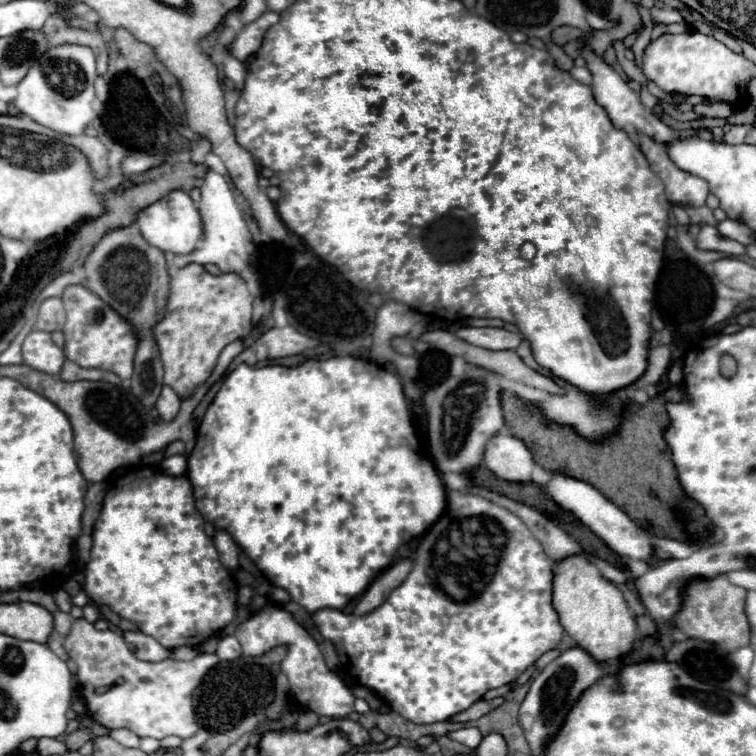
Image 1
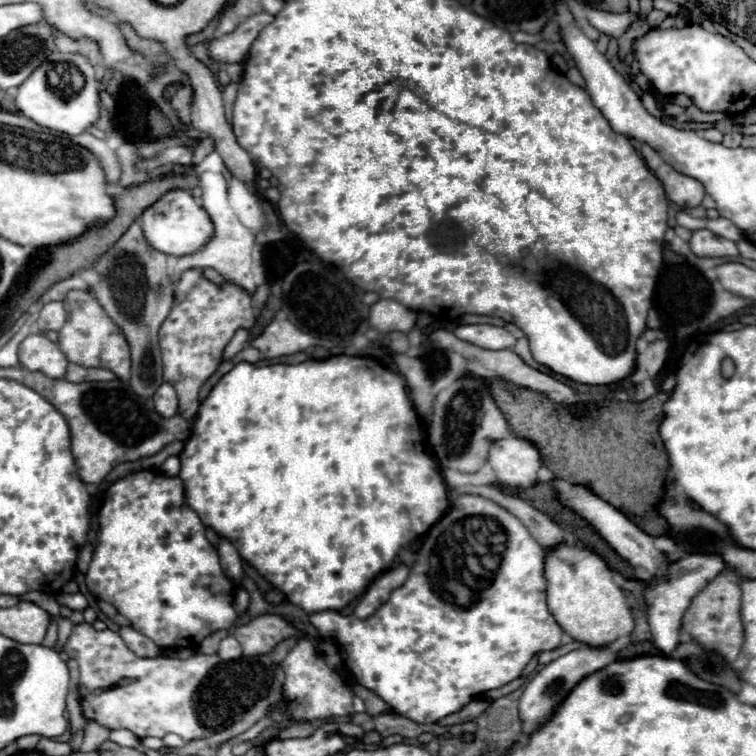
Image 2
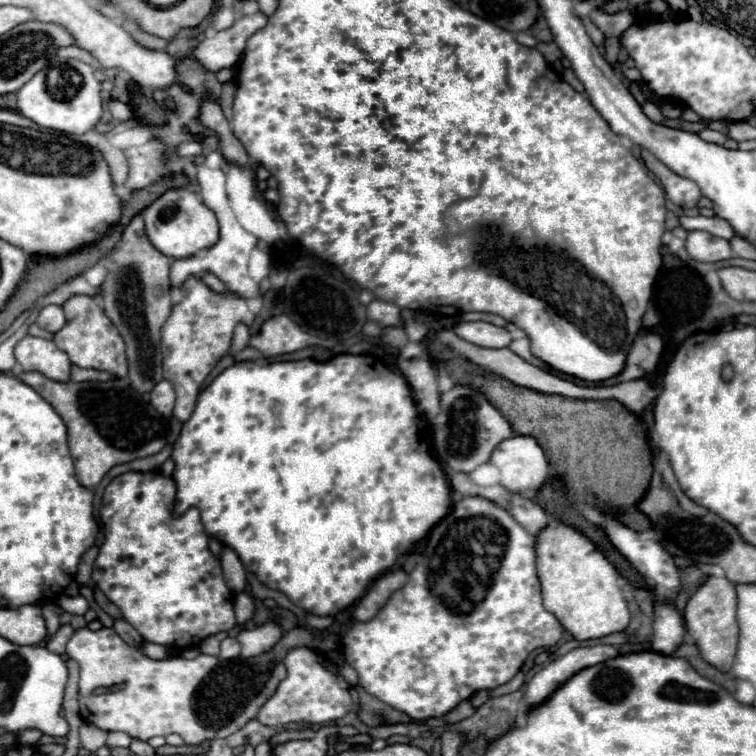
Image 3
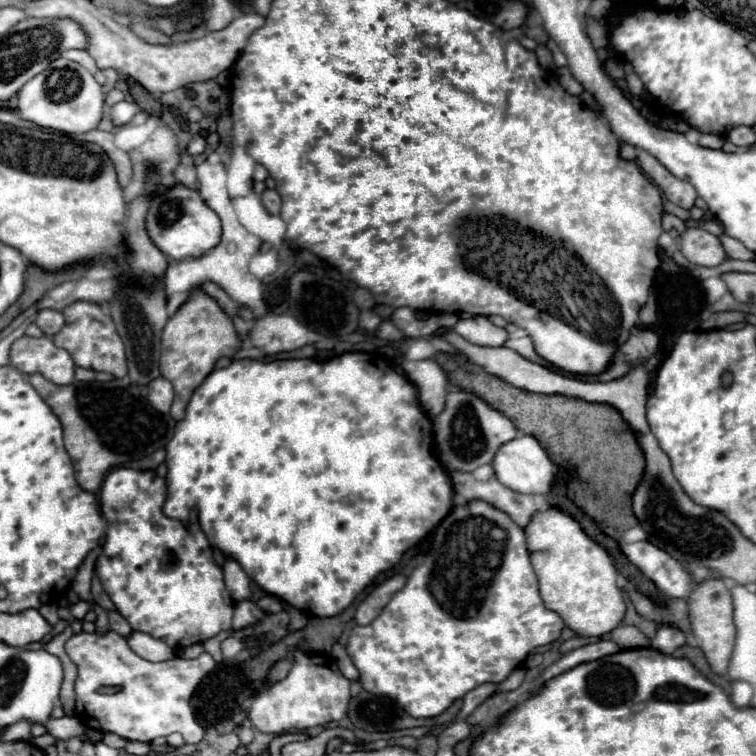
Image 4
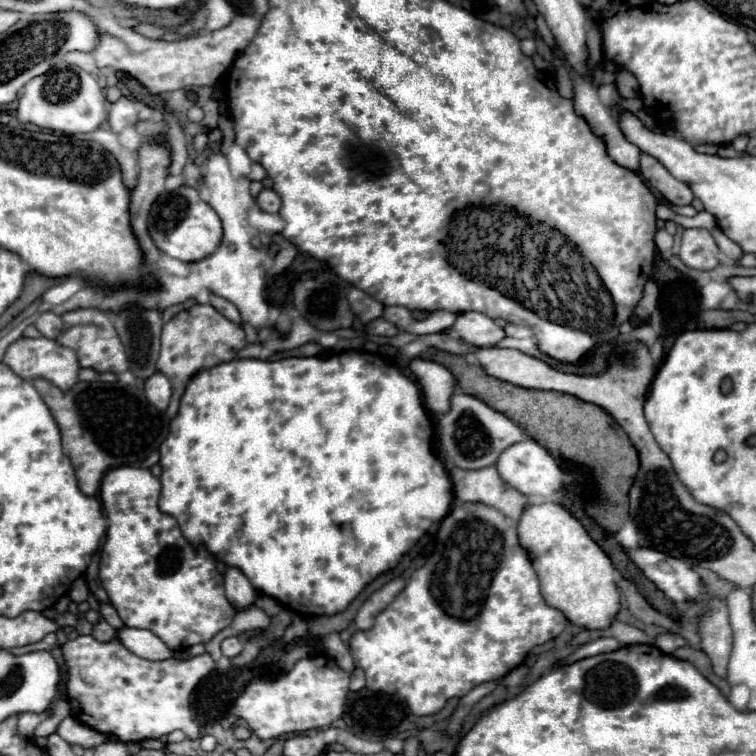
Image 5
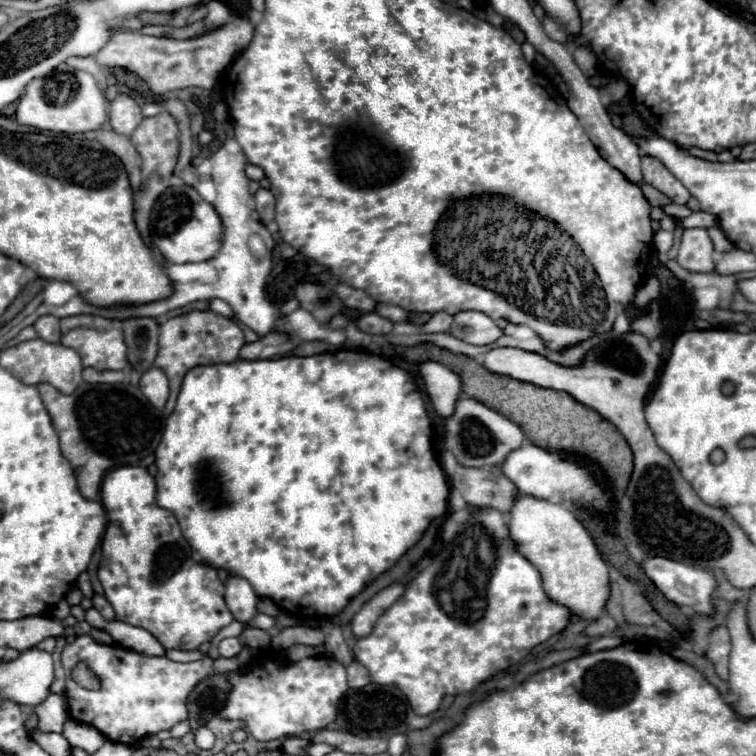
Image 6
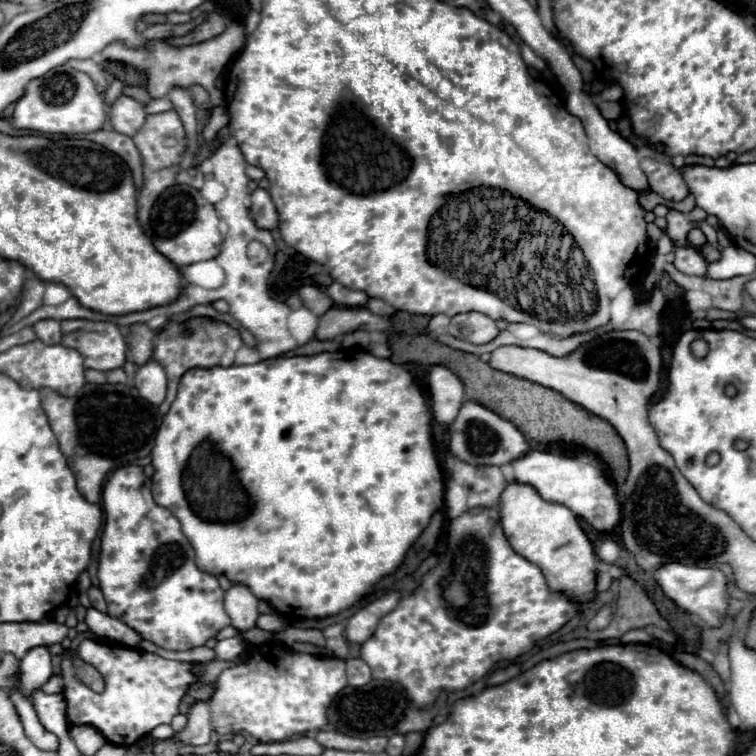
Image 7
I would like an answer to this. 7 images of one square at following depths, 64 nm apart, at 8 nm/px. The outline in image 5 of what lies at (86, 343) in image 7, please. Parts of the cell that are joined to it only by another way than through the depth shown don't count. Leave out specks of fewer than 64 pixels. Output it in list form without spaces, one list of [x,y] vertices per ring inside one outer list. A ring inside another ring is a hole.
[[[76,324],[62,330],[56,342],[74,350],[80,366],[84,368],[114,374],[128,370],[124,346],[120,344],[114,328],[108,332],[96,324]]]

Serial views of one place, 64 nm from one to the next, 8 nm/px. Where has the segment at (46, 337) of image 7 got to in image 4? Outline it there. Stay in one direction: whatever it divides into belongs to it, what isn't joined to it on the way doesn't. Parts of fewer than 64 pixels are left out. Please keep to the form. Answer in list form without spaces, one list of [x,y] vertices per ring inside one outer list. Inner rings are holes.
[[[46,308],[46,310],[40,310],[40,312],[38,312],[36,324],[38,324],[38,328],[40,328],[46,336],[54,336],[56,332],[60,332],[60,328],[62,328],[66,322],[64,322],[62,312]]]

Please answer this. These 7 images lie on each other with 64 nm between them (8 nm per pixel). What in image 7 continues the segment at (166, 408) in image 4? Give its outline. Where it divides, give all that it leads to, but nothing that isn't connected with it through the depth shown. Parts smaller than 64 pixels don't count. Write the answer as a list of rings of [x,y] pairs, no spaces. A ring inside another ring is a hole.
[[[148,362],[148,364],[140,366],[136,372],[136,378],[134,378],[134,386],[140,392],[140,396],[144,396],[144,400],[148,400],[154,406],[160,406],[166,398],[164,368],[160,368],[160,364],[156,364],[156,362]]]

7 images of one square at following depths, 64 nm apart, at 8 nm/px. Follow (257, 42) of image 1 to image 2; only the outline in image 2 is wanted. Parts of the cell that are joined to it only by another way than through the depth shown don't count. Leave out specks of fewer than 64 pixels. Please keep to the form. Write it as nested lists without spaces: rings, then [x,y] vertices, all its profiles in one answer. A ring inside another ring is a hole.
[[[260,12],[244,20],[232,34],[226,34],[218,40],[208,42],[210,56],[218,62],[244,62],[248,56],[252,42],[258,38],[262,28],[274,22],[274,16],[268,12]]]

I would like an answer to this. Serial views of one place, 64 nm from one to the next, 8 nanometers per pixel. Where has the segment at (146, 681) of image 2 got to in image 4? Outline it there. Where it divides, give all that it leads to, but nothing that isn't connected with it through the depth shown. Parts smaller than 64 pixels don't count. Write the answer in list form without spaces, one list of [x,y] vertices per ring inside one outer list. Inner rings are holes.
[[[112,630],[104,634],[74,634],[66,642],[66,652],[78,666],[76,718],[88,728],[114,732],[126,740],[140,742],[152,742],[154,738],[170,736],[172,732],[180,732],[186,744],[198,744],[203,740],[207,729],[198,722],[194,709],[190,708],[190,696],[200,680],[216,666],[210,654],[204,652],[194,660],[172,658],[150,662],[132,652],[128,642]]]

